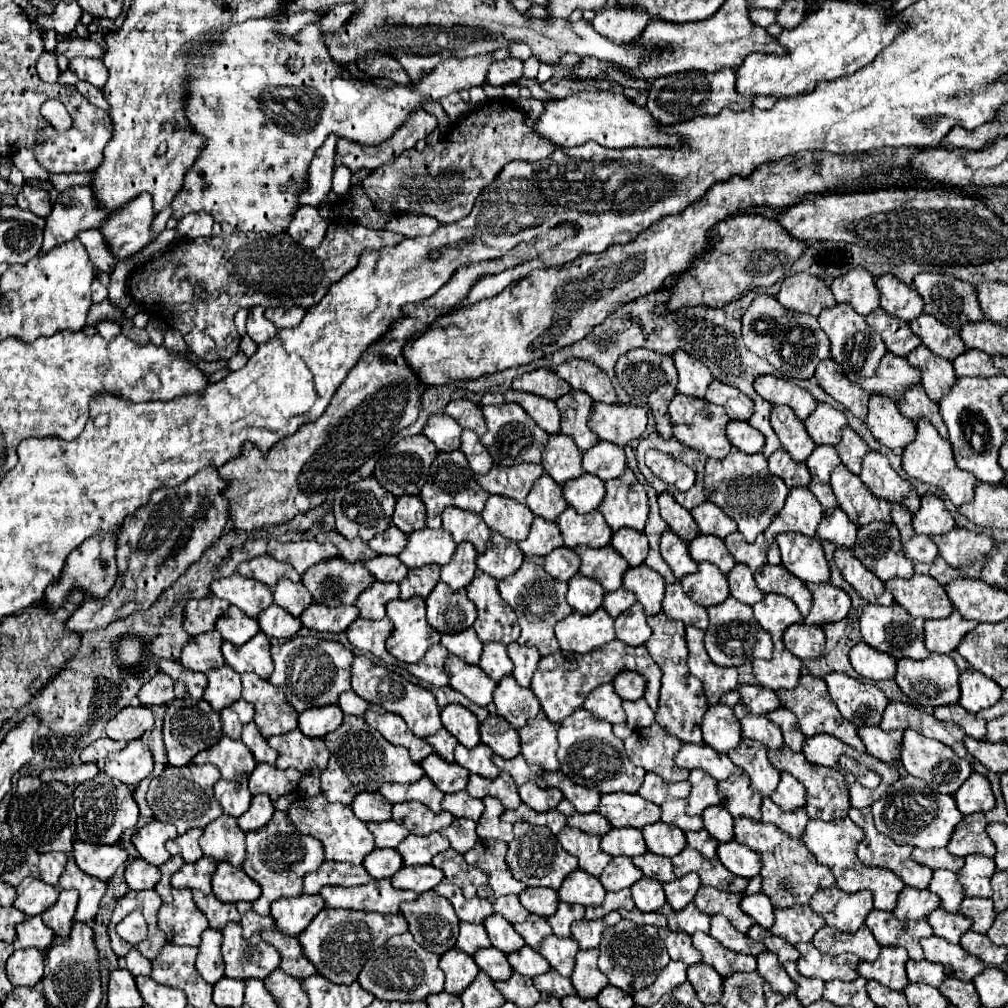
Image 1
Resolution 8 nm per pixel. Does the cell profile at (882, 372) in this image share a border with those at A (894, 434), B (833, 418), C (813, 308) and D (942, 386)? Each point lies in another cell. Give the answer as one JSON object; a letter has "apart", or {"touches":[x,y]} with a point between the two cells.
{"A":{"touches":[885,396]},"B":"apart","C":"apart","D":{"touches":[916,367]}}

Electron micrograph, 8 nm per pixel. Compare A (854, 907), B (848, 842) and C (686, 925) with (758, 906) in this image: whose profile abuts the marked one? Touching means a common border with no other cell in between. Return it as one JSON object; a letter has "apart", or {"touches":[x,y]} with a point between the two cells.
{"A":"apart","B":"apart","C":"apart"}

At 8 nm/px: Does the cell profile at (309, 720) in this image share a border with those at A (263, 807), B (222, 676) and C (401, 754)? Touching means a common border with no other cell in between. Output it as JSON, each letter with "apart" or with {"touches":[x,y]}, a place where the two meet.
{"A":"apart","B":"apart","C":{"touches":[336,728]}}

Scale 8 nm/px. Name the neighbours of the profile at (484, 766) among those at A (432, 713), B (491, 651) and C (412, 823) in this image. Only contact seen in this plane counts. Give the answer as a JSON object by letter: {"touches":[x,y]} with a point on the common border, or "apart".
{"A":"apart","B":"apart","C":"apart"}

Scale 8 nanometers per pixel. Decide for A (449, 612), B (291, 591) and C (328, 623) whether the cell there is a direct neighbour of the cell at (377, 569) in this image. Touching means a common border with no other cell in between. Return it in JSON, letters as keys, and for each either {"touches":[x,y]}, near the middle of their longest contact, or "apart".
{"A":"apart","B":"apart","C":"apart"}

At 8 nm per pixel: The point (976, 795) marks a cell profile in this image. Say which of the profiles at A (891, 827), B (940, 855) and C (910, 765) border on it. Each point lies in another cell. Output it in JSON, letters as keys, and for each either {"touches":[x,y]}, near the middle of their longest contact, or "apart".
{"A":{"touches":[956,805]},"B":"apart","C":{"touches":[963,783]}}

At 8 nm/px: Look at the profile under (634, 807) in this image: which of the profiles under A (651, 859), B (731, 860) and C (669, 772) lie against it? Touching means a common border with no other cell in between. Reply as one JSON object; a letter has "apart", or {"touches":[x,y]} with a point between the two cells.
{"A":"apart","B":"apart","C":"apart"}

